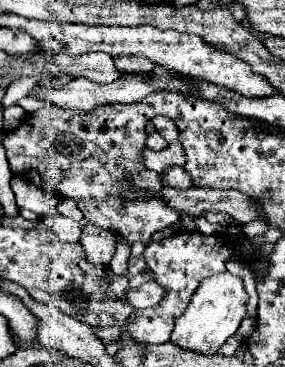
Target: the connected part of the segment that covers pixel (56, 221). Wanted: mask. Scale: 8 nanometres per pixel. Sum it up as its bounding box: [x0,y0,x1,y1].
[45,216,81,242]

